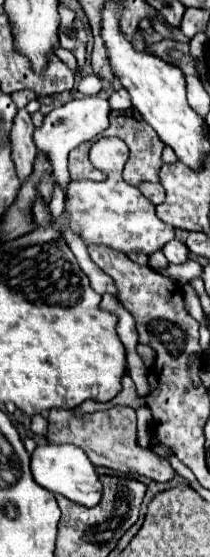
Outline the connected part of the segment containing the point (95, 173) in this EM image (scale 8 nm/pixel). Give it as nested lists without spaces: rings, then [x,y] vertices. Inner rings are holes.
[[[93,141],[83,143],[81,147],[75,147],[69,153],[69,173],[71,179],[93,179],[93,181],[105,181],[107,175],[99,169],[95,169],[89,161],[89,149],[91,149]]]

